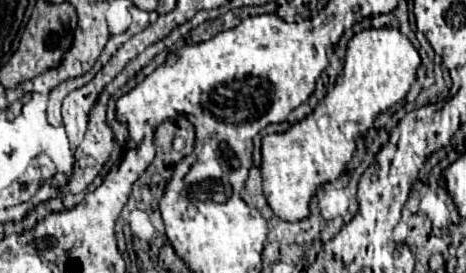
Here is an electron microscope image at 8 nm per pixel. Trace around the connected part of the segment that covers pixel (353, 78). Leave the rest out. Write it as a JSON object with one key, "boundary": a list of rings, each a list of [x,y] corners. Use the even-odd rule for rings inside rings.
{"boundary":[[[368,29],[360,35],[354,35],[346,49],[344,59],[344,71],[338,83],[328,91],[324,101],[318,103],[318,107],[302,121],[298,121],[292,129],[286,133],[274,133],[266,135],[262,139],[262,181],[264,181],[264,195],[268,199],[268,205],[272,207],[274,215],[278,215],[284,221],[296,223],[308,217],[308,205],[312,197],[316,195],[318,187],[326,183],[334,183],[346,169],[346,165],[352,161],[354,155],[354,137],[348,139],[344,127],[348,123],[356,125],[356,133],[364,133],[372,127],[376,117],[390,109],[392,105],[400,103],[410,87],[416,81],[416,71],[420,67],[420,55],[416,47],[410,43],[406,35],[402,35],[398,29]]]}

